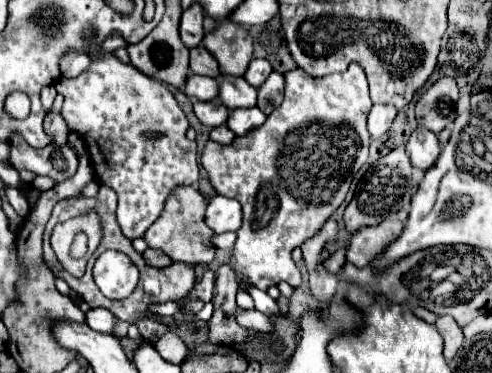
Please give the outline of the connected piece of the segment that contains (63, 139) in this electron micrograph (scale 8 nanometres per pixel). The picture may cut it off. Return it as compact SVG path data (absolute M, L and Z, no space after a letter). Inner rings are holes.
M49 113L45 117L45 133L49 133L49 137L53 137L53 143L57 145L65 145L67 143L67 135L69 135L69 127L63 121L63 117L59 113Z

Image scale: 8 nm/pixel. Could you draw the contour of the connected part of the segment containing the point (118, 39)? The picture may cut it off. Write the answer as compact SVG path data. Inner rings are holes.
M111 35L111 37L107 37L107 41L101 45L101 51L103 51L103 53L113 53L113 51L119 49L119 47L127 47L125 39L123 39L121 35Z

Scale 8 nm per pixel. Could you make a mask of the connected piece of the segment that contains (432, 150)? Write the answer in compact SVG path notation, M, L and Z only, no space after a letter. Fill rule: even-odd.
M417 127L417 129L411 133L405 149L407 149L409 157L411 157L411 163L413 163L415 167L423 169L423 171L429 169L429 167L437 161L439 153L441 153L437 135L431 133L431 131L425 129L425 127Z

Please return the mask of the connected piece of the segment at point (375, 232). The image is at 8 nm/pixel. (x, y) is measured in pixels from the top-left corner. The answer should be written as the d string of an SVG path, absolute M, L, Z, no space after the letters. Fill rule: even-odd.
M385 219L381 225L359 229L349 241L347 247L347 261L353 263L355 267L367 267L375 253L383 251L385 245L389 245L395 237L399 237L403 229L401 221L395 219Z

